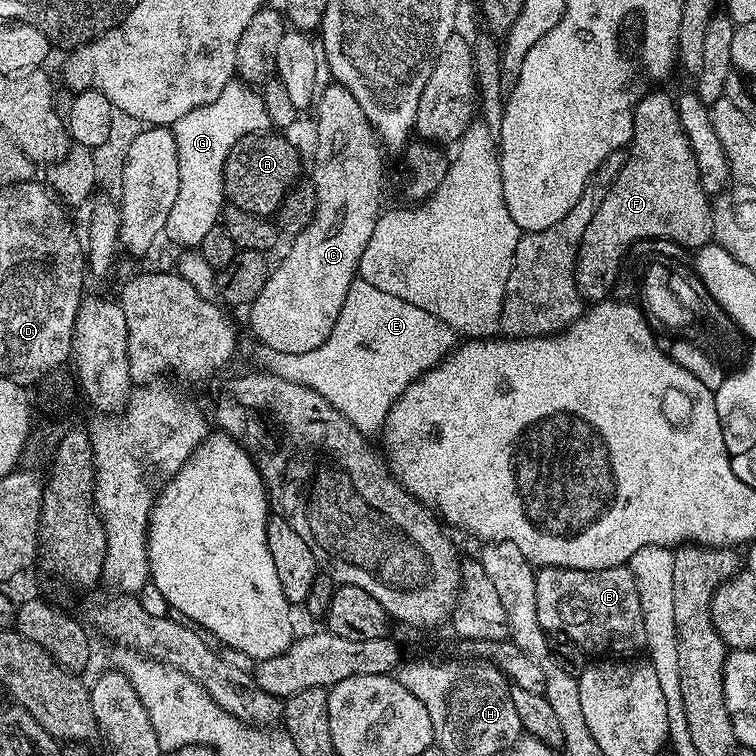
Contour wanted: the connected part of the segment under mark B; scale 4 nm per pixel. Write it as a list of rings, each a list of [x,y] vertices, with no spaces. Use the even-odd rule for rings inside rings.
[[[626,566],[606,570],[574,570],[573,568],[542,568],[536,573],[538,622],[548,634],[561,632],[569,636],[584,652],[597,652],[597,657],[620,658],[623,652],[644,648],[646,625],[642,623],[642,602],[638,602],[638,582]]]

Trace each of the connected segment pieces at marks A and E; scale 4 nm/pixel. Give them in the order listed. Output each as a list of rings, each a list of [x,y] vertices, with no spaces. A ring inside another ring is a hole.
[[[271,131],[252,132],[250,135],[242,137],[232,147],[230,154],[226,158],[226,166],[224,167],[224,194],[227,203],[231,207],[241,208],[255,216],[263,216],[265,218],[275,217],[276,211],[280,209],[280,204],[286,198],[286,194],[301,179],[300,156],[296,153],[295,146],[284,136],[287,135],[273,134]]]
[[[357,278],[347,291],[330,338],[318,350],[282,354],[260,346],[256,360],[263,371],[286,378],[286,382],[298,382],[298,386],[310,386],[310,390],[322,394],[338,414],[372,438],[383,429],[396,399],[422,373],[439,364],[457,343],[458,333],[446,322]]]

